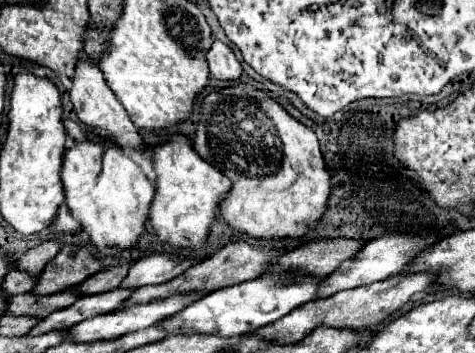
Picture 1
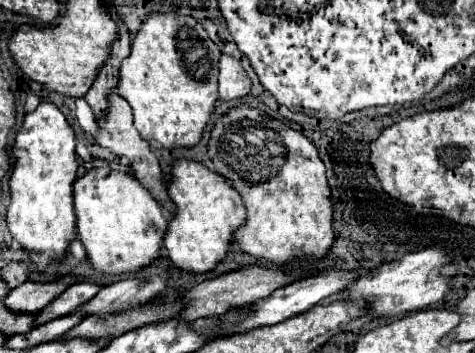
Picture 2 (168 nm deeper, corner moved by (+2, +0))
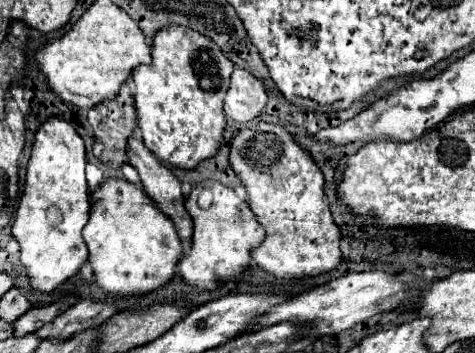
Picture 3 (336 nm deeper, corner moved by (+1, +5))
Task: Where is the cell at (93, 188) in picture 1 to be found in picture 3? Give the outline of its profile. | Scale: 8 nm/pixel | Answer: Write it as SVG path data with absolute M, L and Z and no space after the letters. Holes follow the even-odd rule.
M109 179L101 185L99 193L95 193L89 223L83 229L83 239L89 249L89 263L93 267L97 285L113 297L135 297L163 287L171 277L175 277L175 267L183 259L185 249L173 223L157 209L157 205L153 205L149 197L141 193L137 185L125 179Z

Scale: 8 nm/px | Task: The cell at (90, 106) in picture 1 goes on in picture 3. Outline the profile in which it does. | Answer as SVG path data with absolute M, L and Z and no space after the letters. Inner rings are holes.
M135 137L129 139L129 145L127 145L127 153L129 153L129 159L131 159L131 165L139 171L139 177L141 177L141 183L145 187L145 193L149 195L149 199L173 221L177 233L179 233L179 239L189 245L189 239L193 235L193 221L191 221L191 215L187 213L185 209L185 195L181 193L181 183L179 179L161 163L153 157L153 153L149 153L149 149L145 149L145 145L141 141L137 141Z

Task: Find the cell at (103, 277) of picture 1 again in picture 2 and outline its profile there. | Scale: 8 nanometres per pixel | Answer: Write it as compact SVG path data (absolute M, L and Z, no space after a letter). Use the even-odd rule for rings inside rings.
M76 282L76 284L68 286L56 300L52 300L44 310L38 312L36 324L58 318L60 314L68 314L68 310L82 308L92 296L96 296L100 292L100 288L102 286L94 284L94 282Z

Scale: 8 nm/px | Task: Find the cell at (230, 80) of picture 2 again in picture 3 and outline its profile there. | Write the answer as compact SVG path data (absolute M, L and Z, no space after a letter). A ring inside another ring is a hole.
M235 69L231 75L231 85L225 95L225 115L239 125L257 119L267 105L267 91L261 81L257 81L245 69Z

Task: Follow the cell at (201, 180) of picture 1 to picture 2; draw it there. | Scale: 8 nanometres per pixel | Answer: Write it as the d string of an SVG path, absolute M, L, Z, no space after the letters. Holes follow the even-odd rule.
M186 158L172 164L168 194L176 204L176 212L168 220L168 230L164 236L164 248L168 250L170 260L174 266L190 272L212 270L226 256L234 228L246 218L240 194L220 174L212 172L202 162Z

